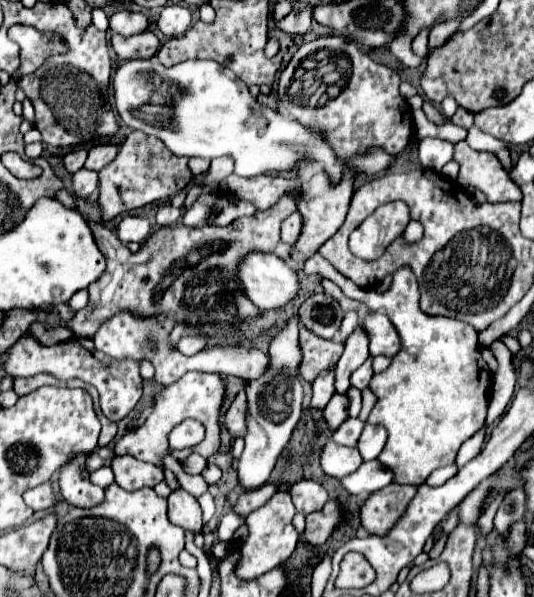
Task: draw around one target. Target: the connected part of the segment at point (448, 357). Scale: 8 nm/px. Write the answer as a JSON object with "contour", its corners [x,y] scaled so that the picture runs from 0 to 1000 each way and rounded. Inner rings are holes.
{"contour":[[[597,425],[571,436],[567,456],[605,459],[624,469],[646,496],[684,506],[702,523],[725,526],[751,563],[747,593],[736,596],[732,613],[702,626],[691,643],[710,670],[687,700],[687,710],[713,710],[728,724],[710,774],[736,787],[736,807],[785,814],[811,787],[848,777],[863,744],[908,710],[916,683],[919,623],[901,616],[893,553],[848,533],[788,523],[781,466],[766,446],[743,449],[728,486],[713,492],[669,489],[669,479],[627,456]]]}

